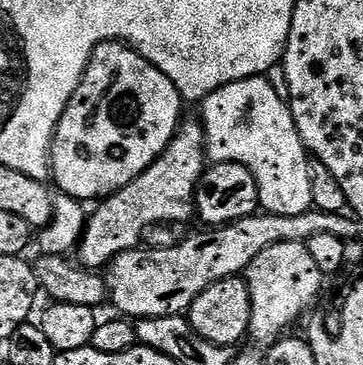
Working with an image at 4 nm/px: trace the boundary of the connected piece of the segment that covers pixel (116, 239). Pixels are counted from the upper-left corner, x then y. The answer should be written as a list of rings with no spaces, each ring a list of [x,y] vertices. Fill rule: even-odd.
[[[181,120],[166,151],[162,151],[162,155],[158,155],[138,179],[101,200],[93,213],[91,210],[84,223],[84,233],[78,240],[79,264],[85,269],[103,270],[116,260],[119,253],[137,248],[151,225],[168,225],[171,221],[188,221],[194,217],[196,188],[205,168],[204,126],[199,120]]]

